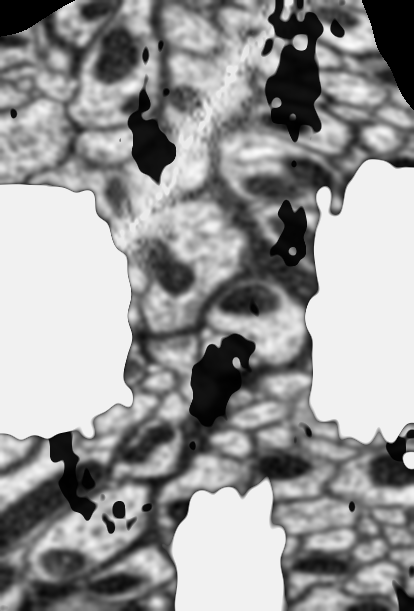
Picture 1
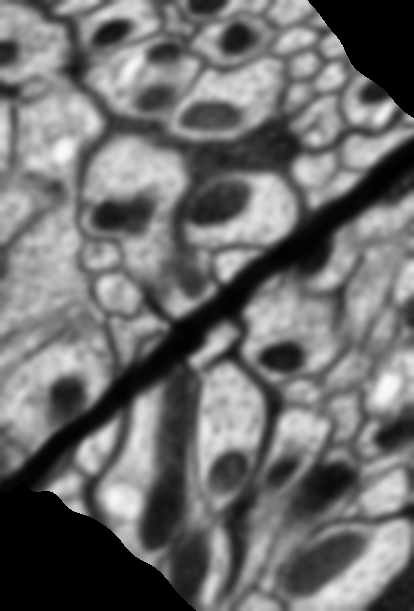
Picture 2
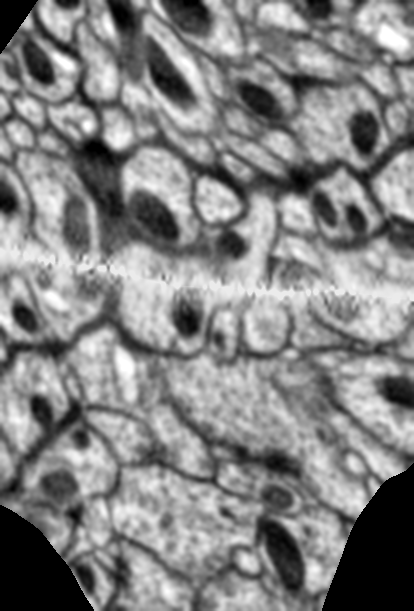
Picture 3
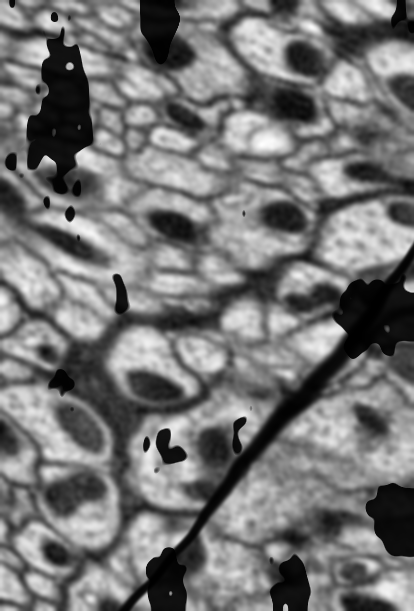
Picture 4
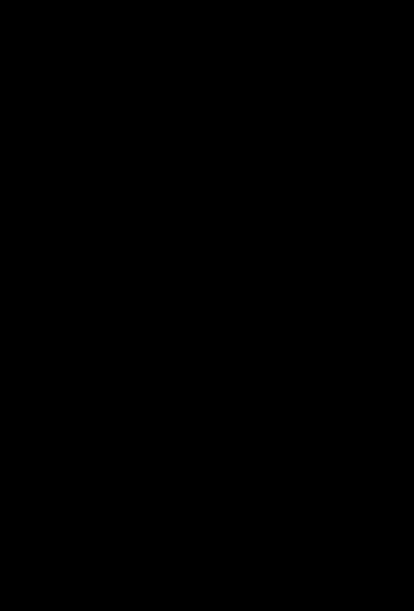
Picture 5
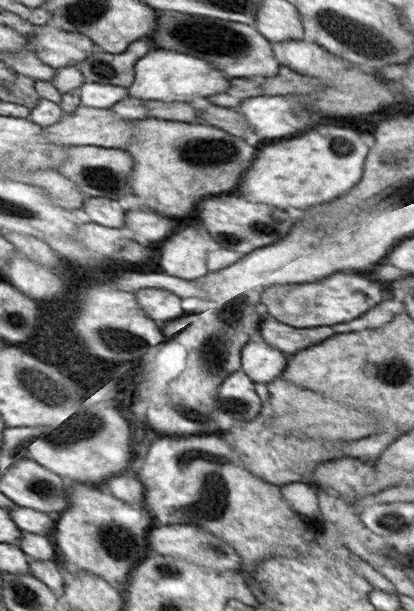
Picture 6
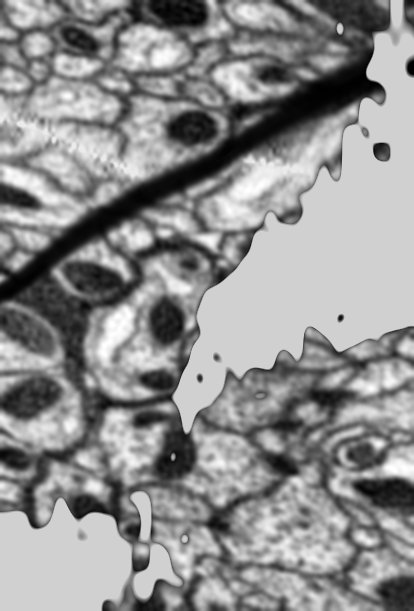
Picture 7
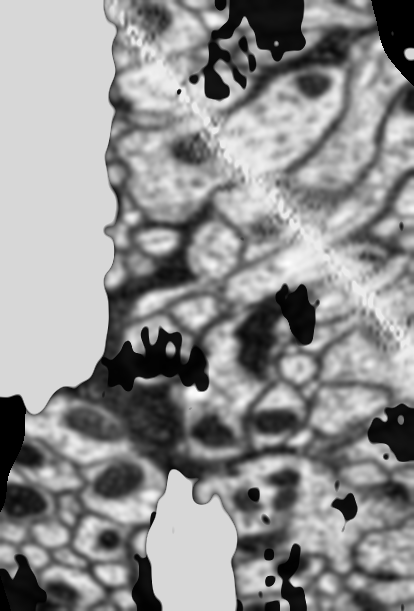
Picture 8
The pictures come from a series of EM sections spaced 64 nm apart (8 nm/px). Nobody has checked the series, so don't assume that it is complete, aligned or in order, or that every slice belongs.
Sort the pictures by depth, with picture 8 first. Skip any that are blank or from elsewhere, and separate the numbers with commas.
8, 6, 7, 4, 1, 2, 3

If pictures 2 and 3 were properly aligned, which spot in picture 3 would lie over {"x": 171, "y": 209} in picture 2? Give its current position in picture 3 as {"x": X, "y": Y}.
{"x": 167, "y": 257}

